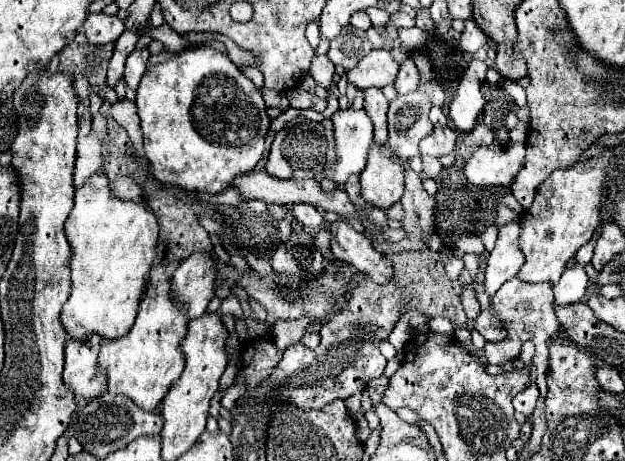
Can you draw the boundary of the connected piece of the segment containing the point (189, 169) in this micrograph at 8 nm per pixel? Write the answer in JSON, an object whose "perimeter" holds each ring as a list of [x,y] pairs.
{"perimeter":[[[201,43],[181,53],[163,51],[149,59],[147,71],[137,87],[137,109],[143,129],[145,157],[153,167],[153,177],[161,183],[183,187],[195,193],[217,195],[233,187],[237,175],[249,173],[257,167],[265,151],[265,137],[271,119],[265,113],[265,103],[259,89],[239,73],[237,65],[229,61],[223,43]]]}

